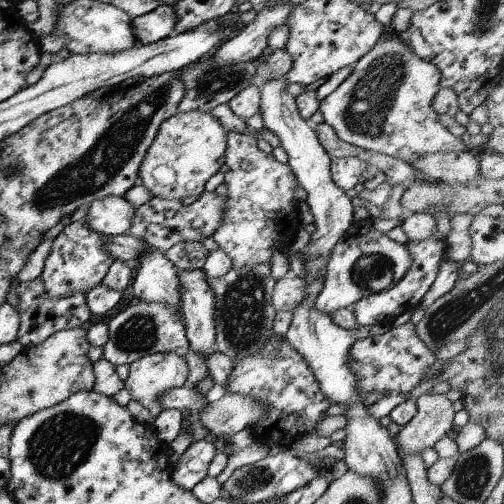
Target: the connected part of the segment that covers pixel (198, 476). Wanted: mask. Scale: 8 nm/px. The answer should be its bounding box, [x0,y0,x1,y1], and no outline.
[171,440,215,491]

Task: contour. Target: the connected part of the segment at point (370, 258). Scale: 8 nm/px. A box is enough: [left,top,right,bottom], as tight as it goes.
[314,226,410,316]

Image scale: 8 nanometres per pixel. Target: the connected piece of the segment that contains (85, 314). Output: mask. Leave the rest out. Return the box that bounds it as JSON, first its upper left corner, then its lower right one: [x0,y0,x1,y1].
[13,277,90,347]

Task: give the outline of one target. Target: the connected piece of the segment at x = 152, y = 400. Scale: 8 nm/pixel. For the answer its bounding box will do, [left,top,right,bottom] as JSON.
[123,352,187,419]

